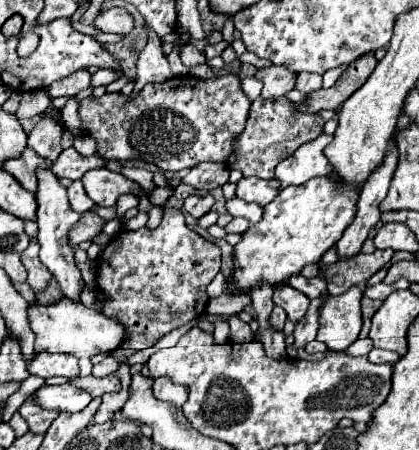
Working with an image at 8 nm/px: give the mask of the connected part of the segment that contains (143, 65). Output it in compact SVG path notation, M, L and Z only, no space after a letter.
M146 25L147 45L139 55L137 61L137 81L134 90L129 95L129 99L134 99L147 83L163 83L167 79L173 77L171 65L167 61L167 57L161 51L161 41L155 35L155 31L151 31L151 27Z

